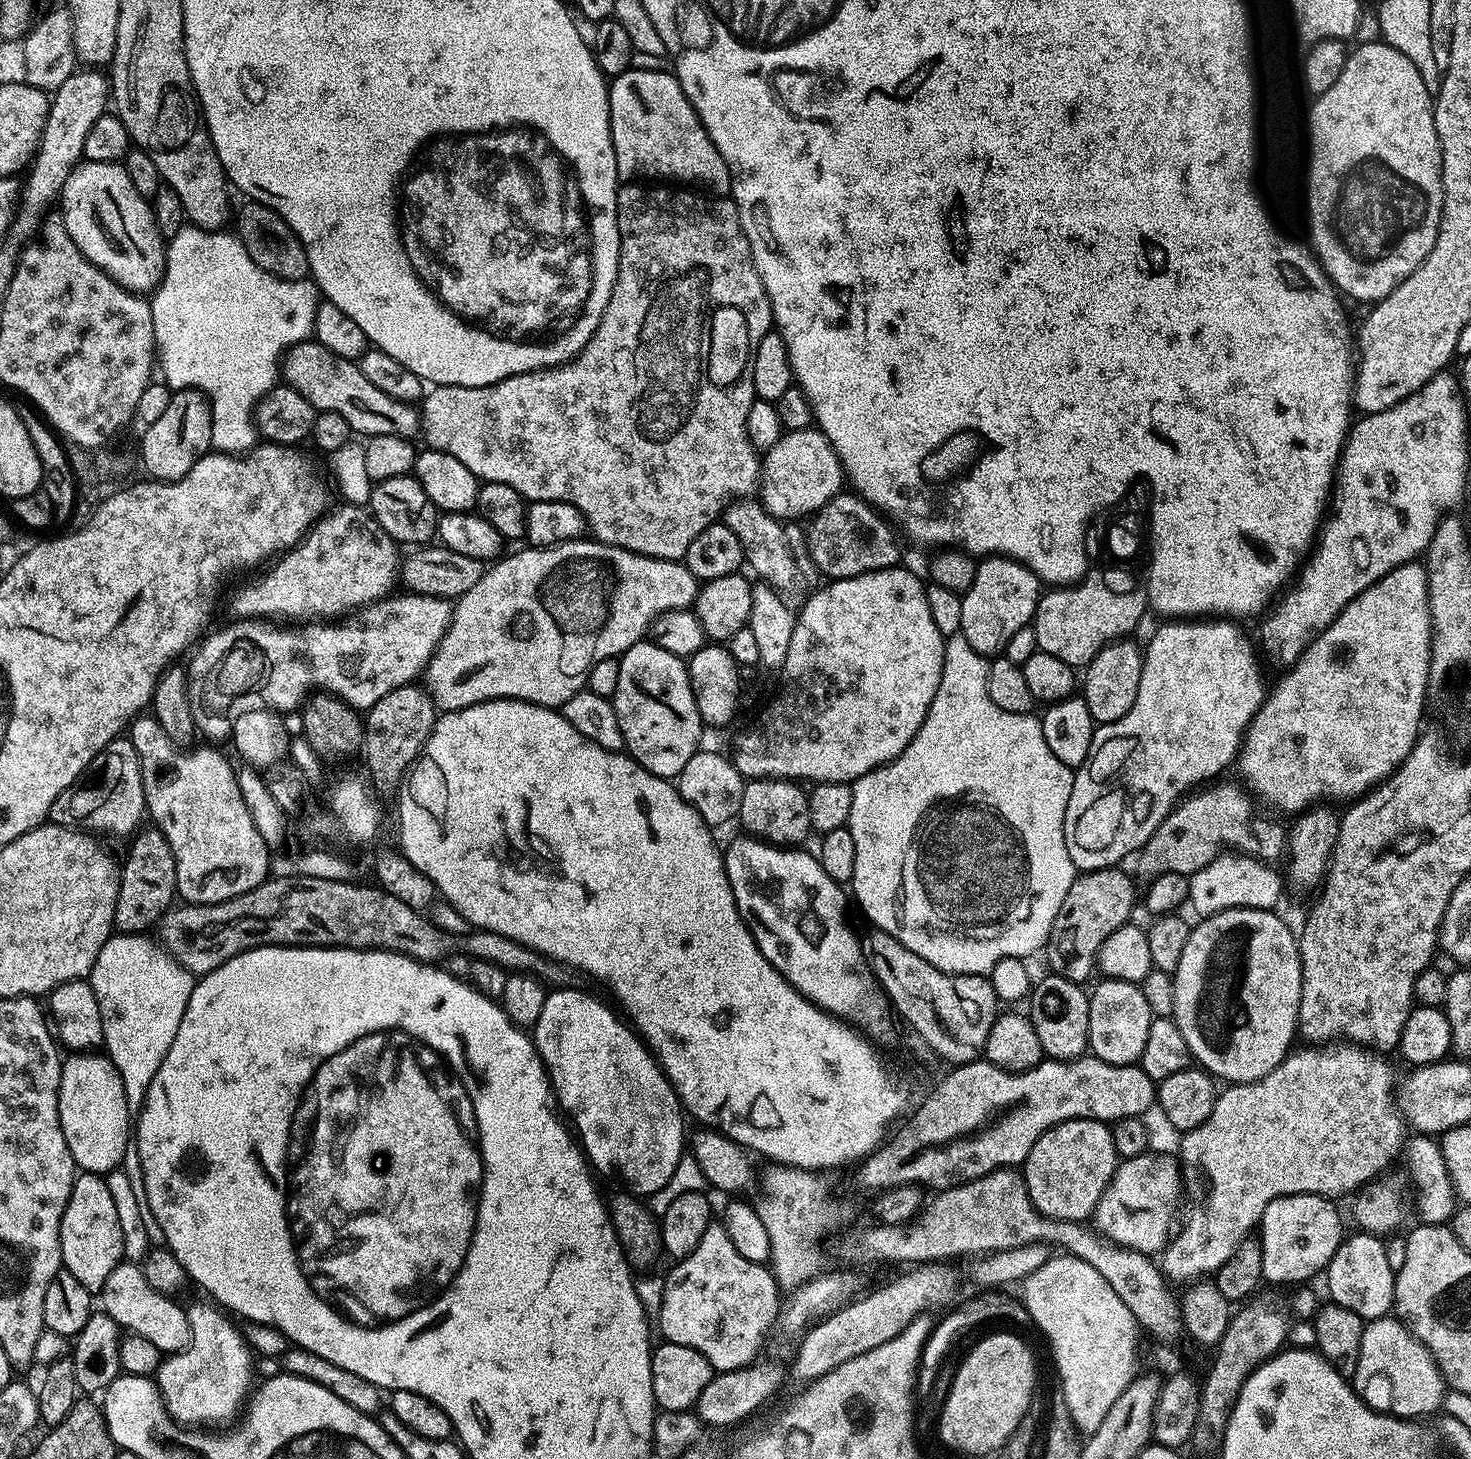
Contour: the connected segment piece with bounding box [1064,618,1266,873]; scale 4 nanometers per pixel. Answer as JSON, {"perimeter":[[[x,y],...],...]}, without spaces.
{"perimeter":[[[1176,618],[1171,622],[1161,623],[1158,634],[1150,638],[1150,642],[1143,649],[1142,655],[1144,665],[1142,666],[1142,678],[1138,678],[1138,694],[1134,694],[1134,706],[1109,724],[1099,725],[1092,733],[1090,750],[1080,767],[1074,772],[1074,786],[1070,790],[1070,802],[1066,802],[1066,822],[1064,823],[1064,837],[1066,838],[1066,850],[1070,850],[1070,862],[1081,873],[1093,872],[1099,868],[1111,868],[1121,863],[1123,856],[1139,853],[1144,843],[1158,830],[1158,826],[1172,812],[1173,808],[1180,803],[1182,797],[1193,786],[1203,785],[1205,782],[1212,782],[1228,763],[1237,759],[1238,753],[1243,745],[1244,736],[1252,719],[1256,717],[1266,695],[1264,680],[1260,677],[1260,664],[1257,653],[1254,651],[1254,644],[1247,640],[1233,621],[1228,618]]]}

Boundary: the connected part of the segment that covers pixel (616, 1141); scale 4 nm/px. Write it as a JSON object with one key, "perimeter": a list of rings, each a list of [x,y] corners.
{"perimeter":[[[569,986],[549,991],[544,998],[542,1014],[538,1014],[538,1022],[530,1035],[536,1053],[548,1070],[555,1103],[570,1121],[589,1165],[599,1175],[601,1172],[604,1176],[617,1176],[631,1195],[647,1198],[670,1182],[674,1166],[678,1166],[681,1156],[685,1155],[686,1116],[672,1083],[643,1039],[631,1027],[628,1029],[598,997],[582,989],[580,986]]]}

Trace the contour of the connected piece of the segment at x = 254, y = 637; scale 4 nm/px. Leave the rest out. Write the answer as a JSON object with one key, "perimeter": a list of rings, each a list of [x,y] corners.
{"perimeter":[[[397,594],[389,595],[385,599],[378,600],[376,603],[368,605],[367,608],[359,613],[360,620],[354,621],[353,624],[344,624],[348,622],[334,622],[331,624],[308,622],[301,627],[304,629],[299,632],[299,630],[296,629],[299,627],[296,626],[280,627],[271,626],[256,620],[240,620],[238,624],[228,624],[225,628],[218,629],[213,636],[205,635],[199,647],[191,653],[191,656],[193,655],[192,665],[187,665],[186,668],[188,674],[188,697],[190,698],[190,706],[194,710],[197,729],[204,730],[204,727],[206,727],[211,720],[220,720],[224,715],[227,717],[229,713],[233,711],[232,703],[234,703],[239,696],[244,696],[247,692],[254,691],[255,688],[264,695],[263,703],[267,705],[267,707],[285,713],[299,709],[301,705],[303,705],[309,690],[323,690],[331,695],[340,697],[340,699],[345,700],[347,704],[352,705],[352,707],[357,710],[367,710],[374,706],[374,702],[378,702],[378,698],[390,694],[390,690],[401,688],[403,684],[413,683],[413,681],[423,673],[424,669],[428,667],[432,655],[436,653],[437,646],[442,642],[442,638],[446,634],[446,630],[452,621],[454,604],[453,601],[444,600],[441,596],[418,596],[415,594],[403,594],[404,596],[396,595]]]}

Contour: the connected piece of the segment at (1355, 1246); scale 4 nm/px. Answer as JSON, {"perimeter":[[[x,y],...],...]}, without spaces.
{"perimeter":[[[1375,1234],[1349,1235],[1340,1241],[1334,1258],[1328,1264],[1328,1292],[1331,1303],[1354,1310],[1364,1321],[1377,1320],[1393,1311],[1396,1298],[1396,1274],[1386,1259],[1385,1241]]]}

